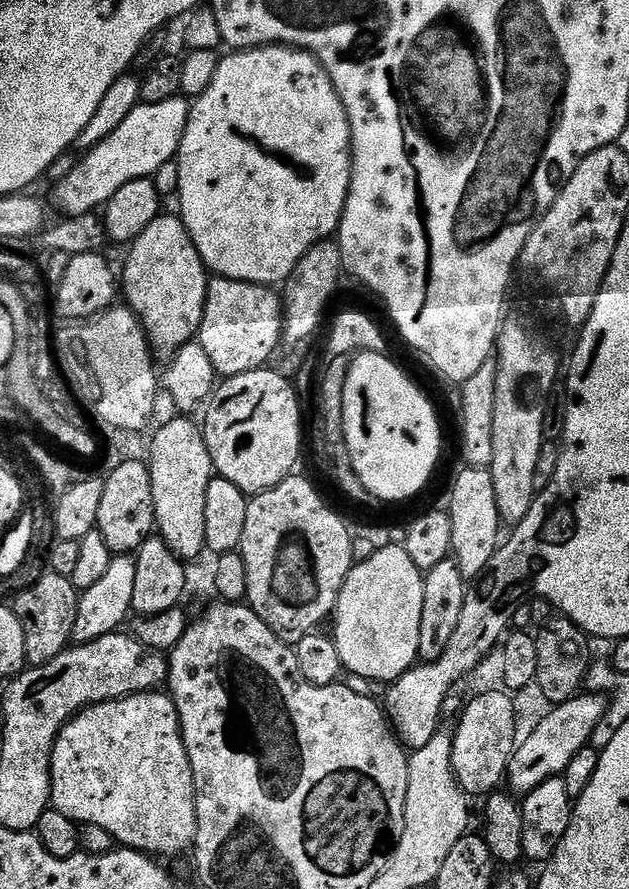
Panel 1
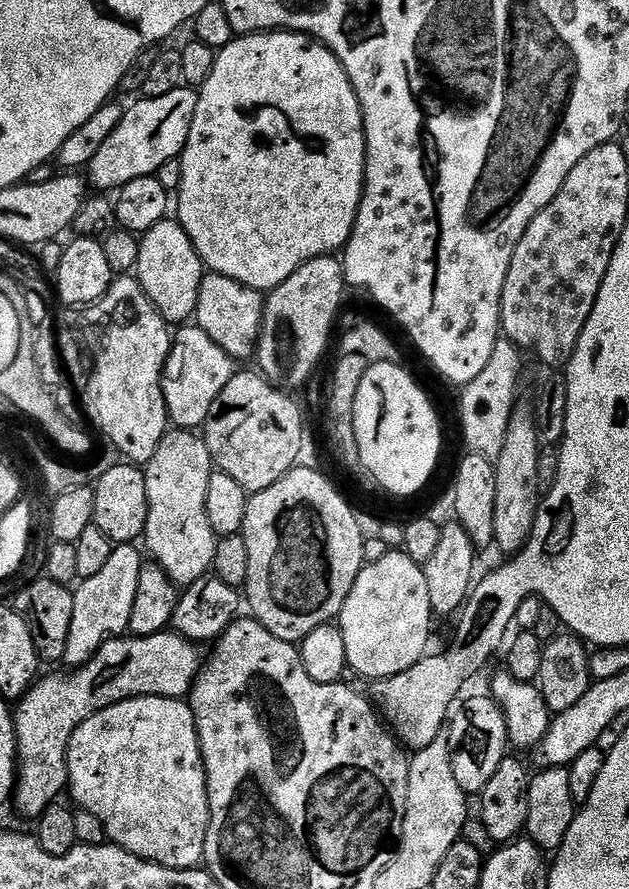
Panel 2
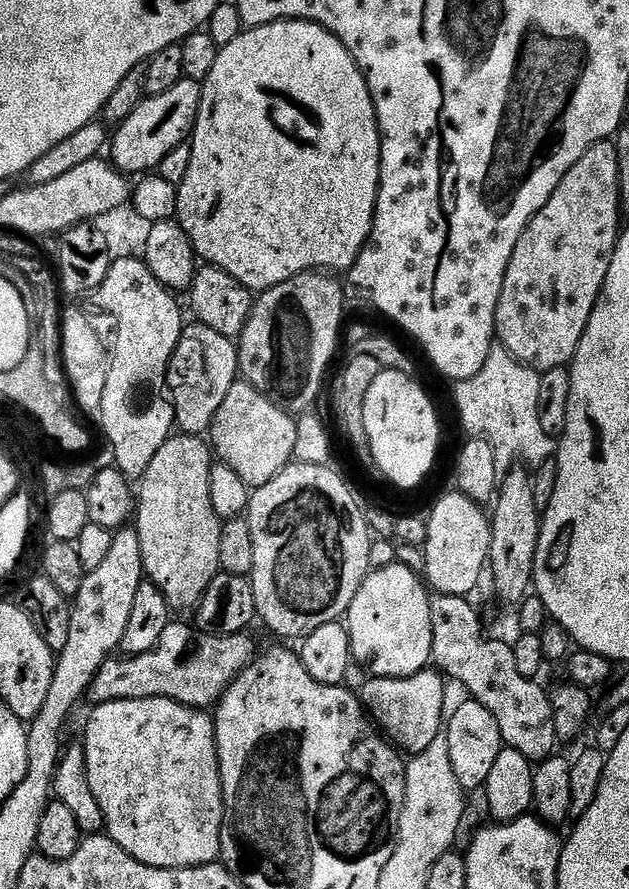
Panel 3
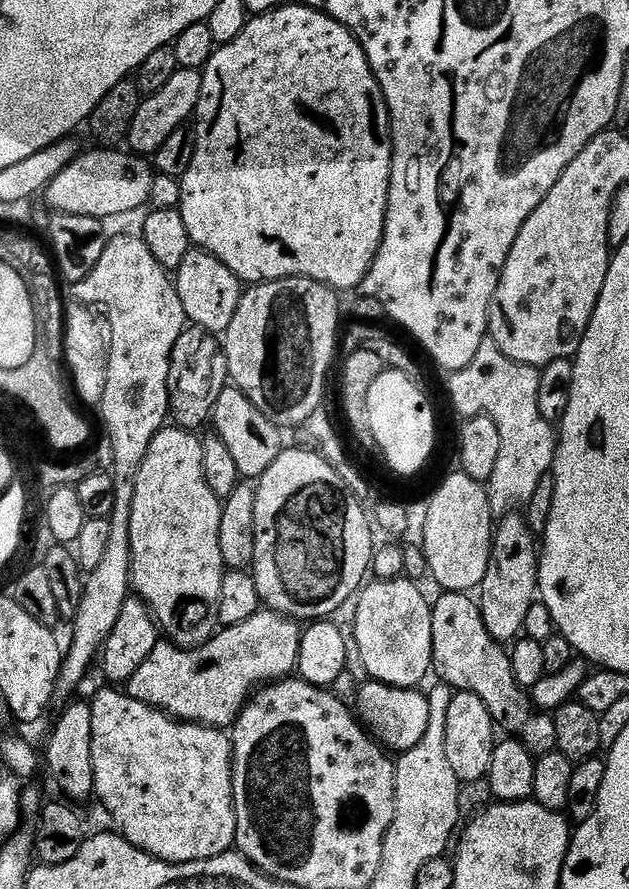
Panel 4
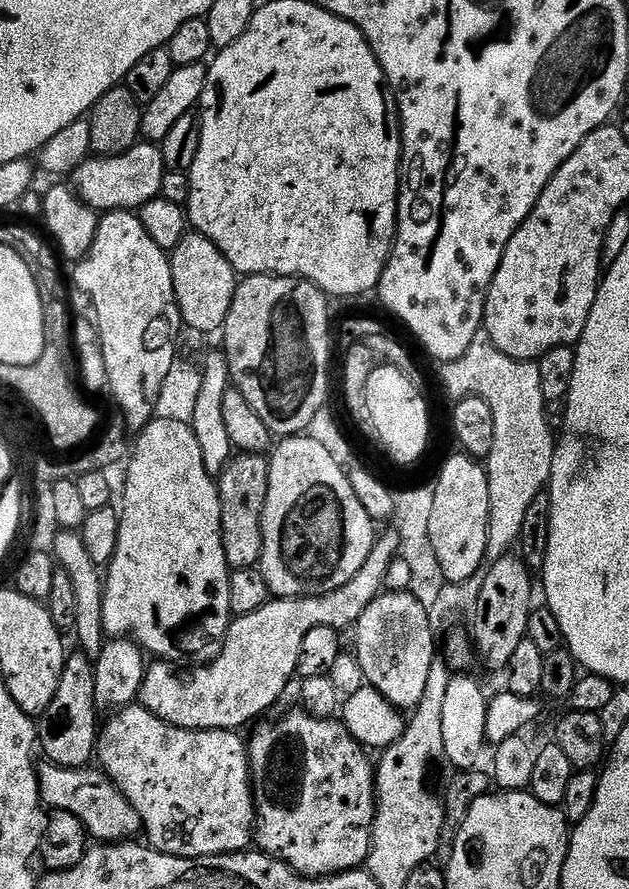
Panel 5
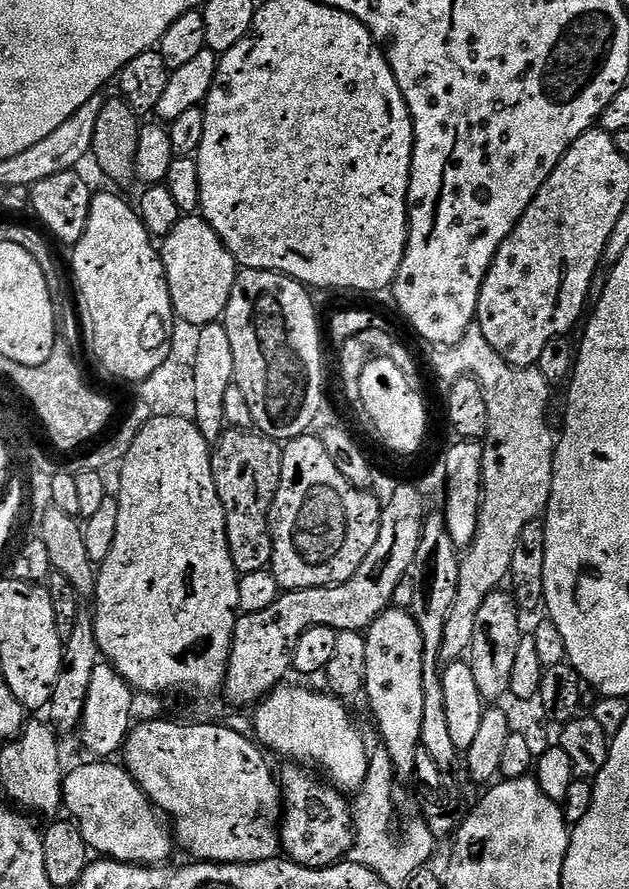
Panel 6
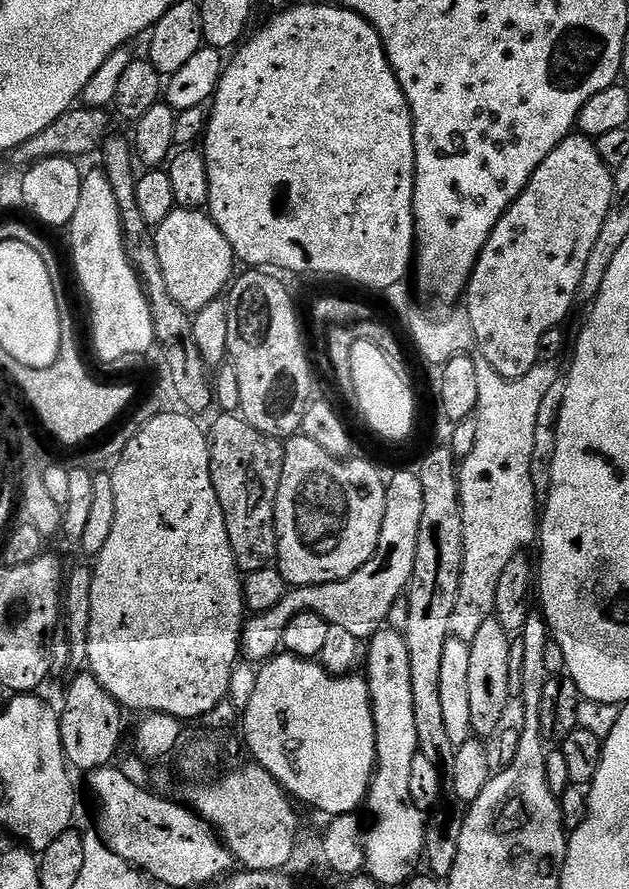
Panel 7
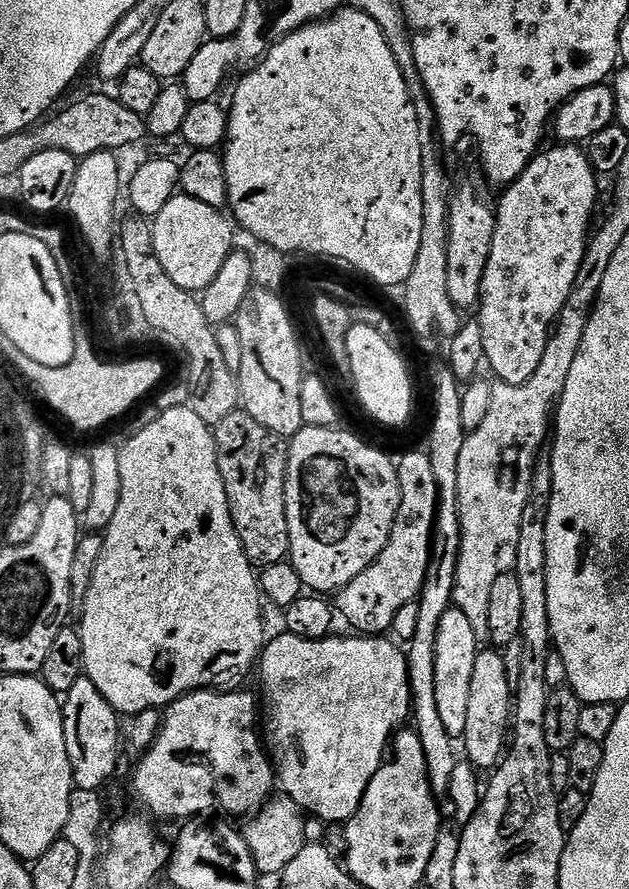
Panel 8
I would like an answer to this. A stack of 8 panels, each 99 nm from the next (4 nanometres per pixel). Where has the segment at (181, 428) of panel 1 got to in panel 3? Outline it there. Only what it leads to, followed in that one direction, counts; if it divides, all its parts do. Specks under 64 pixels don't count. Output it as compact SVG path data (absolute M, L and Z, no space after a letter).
M173 434L154 454L146 474L138 481L138 503L134 508L134 527L138 534L138 543L142 546L144 575L151 580L166 598L169 609L195 609L206 586L220 571L218 562L218 538L220 537L220 517L214 514L210 502L210 470L214 463L214 453L200 436Z

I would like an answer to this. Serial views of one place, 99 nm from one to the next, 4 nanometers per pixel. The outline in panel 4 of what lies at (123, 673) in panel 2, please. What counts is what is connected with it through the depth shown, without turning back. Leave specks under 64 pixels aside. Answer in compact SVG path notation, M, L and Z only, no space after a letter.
M261 610L246 618L246 622L238 622L238 626L221 627L212 639L197 648L179 648L171 642L157 642L150 658L146 658L146 662L142 662L138 670L134 670L132 679L127 681L126 691L138 702L156 708L174 720L227 729L235 724L236 717L248 703L254 690L291 677L296 672L301 631L301 625L289 616Z

